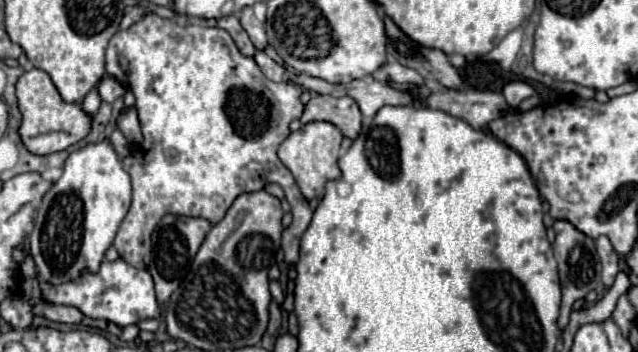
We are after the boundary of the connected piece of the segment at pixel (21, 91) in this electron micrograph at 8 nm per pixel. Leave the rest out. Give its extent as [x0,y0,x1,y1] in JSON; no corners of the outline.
[16,68,90,156]

